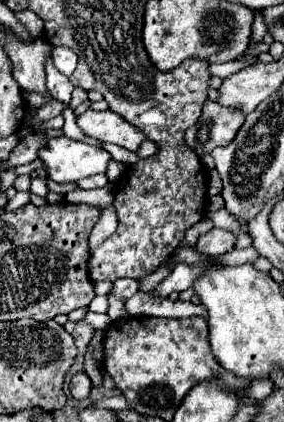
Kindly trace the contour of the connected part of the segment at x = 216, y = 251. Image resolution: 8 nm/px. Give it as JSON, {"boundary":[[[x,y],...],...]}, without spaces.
{"boundary":[[[213,227],[211,231],[207,231],[199,237],[195,247],[205,255],[223,255],[235,247],[235,241],[237,241],[235,233]]]}

